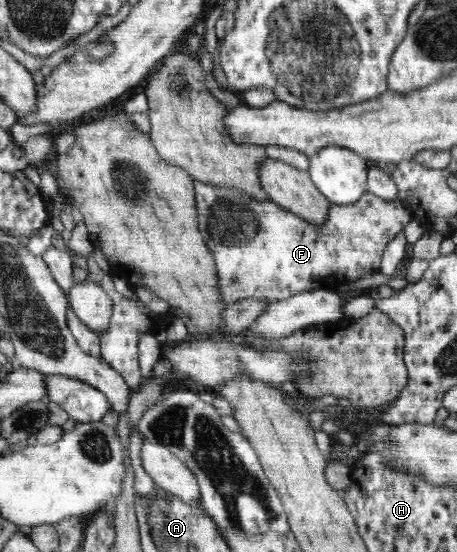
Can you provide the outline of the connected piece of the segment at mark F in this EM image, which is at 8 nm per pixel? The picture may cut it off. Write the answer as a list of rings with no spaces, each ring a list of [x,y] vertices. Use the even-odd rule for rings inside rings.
[[[191,177],[199,213],[199,232],[211,250],[220,275],[220,294],[227,304],[254,298],[276,302],[313,290],[333,289],[345,282],[355,281],[380,271],[386,245],[404,230],[412,217],[401,201],[384,200],[370,192],[364,193],[356,203],[330,204],[323,228],[314,228],[308,220],[289,212],[270,200],[254,200],[236,192],[236,188],[218,188]]]

